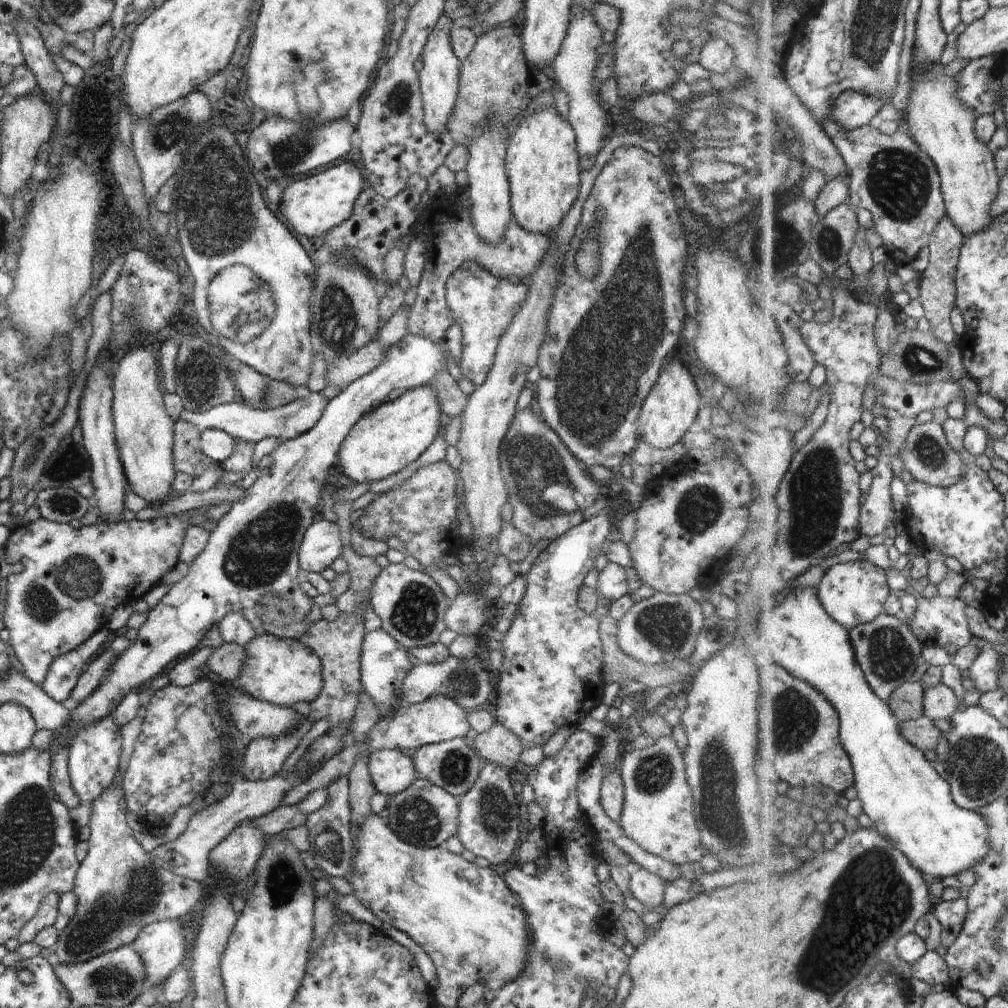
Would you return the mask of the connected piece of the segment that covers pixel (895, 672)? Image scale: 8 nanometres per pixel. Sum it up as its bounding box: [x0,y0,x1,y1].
[850,612,927,702]

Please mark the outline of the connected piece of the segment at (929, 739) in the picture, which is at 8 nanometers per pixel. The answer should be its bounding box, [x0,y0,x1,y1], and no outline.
[900,714,944,750]

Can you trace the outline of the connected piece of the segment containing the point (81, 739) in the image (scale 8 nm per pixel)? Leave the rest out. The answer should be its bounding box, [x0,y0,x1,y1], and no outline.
[67,714,122,803]

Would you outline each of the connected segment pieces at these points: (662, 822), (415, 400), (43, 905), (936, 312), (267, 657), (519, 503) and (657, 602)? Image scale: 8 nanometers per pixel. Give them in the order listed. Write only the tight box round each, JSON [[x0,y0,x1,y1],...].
[[617,736,706,865],[336,385,440,484],[16,893,59,945],[918,214,966,346],[238,633,323,707],[500,407,599,544],[617,593,704,664]]

